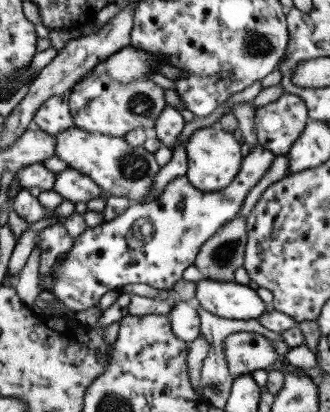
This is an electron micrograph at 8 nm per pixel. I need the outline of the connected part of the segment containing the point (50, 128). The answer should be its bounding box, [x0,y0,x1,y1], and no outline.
[33,95,74,135]

